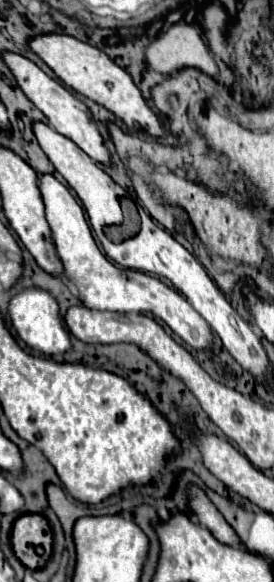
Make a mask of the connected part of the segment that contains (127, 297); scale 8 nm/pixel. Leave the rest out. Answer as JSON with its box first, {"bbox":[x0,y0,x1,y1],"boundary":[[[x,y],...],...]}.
{"bbox":[38,175,214,351],"boundary":[[[40,175],[38,187],[42,191],[42,199],[46,205],[46,219],[52,229],[52,239],[56,243],[58,255],[64,265],[64,275],[74,283],[78,289],[78,297],[84,307],[98,309],[98,311],[118,311],[118,313],[154,313],[160,317],[176,335],[184,339],[196,351],[212,349],[214,347],[214,333],[212,327],[186,303],[186,297],[172,287],[168,287],[158,277],[136,269],[122,269],[114,265],[96,245],[92,229],[86,221],[84,209],[78,205],[74,195],[66,185],[62,185],[54,175]]]}

